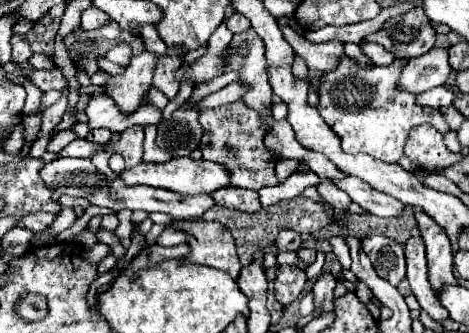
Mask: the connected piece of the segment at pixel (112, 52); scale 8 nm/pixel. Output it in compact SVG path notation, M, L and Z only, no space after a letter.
M120 42L116 46L112 46L106 54L106 58L110 62L116 62L120 66L128 66L128 58L132 58L132 48L126 44L126 42Z

